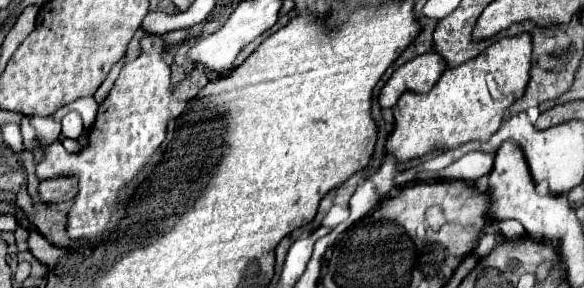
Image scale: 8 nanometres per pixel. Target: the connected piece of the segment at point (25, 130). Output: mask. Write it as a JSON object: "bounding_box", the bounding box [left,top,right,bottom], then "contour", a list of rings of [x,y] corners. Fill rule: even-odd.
{"bounding_box":[21,116,35,150],"contour":[[[25,116],[23,122],[21,122],[21,134],[23,134],[23,146],[25,146],[27,150],[31,150],[31,148],[35,146],[35,132],[33,132],[33,128],[29,126],[29,118],[27,118],[27,116]]]}

